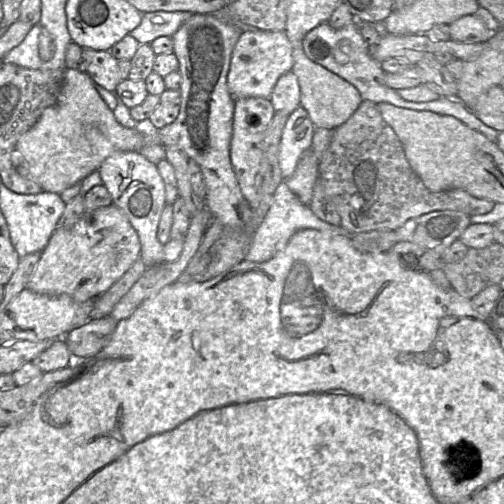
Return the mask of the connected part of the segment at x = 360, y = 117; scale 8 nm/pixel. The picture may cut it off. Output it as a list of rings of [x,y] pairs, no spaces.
[[[362,100],[353,115],[334,129],[330,145],[319,162],[319,180],[341,218],[341,227],[352,235],[373,230],[395,231],[409,219],[438,210],[455,210],[468,216],[489,213],[496,204],[492,200],[476,198],[464,190],[440,192],[428,190],[406,160],[402,144],[393,129],[383,120],[377,104]]]

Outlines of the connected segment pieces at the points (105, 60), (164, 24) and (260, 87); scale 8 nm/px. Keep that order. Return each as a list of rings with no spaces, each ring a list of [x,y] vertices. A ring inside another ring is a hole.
[[[82,48],[82,57],[86,62],[86,73],[100,86],[114,92],[122,81],[118,61],[108,51]]]
[[[188,11],[143,13],[141,23],[129,35],[139,44],[150,44],[161,36],[172,37],[191,15]]]
[[[251,30],[241,33],[230,61],[227,86],[232,96],[237,98],[270,98],[277,80],[292,71],[293,57],[291,44],[284,31]]]

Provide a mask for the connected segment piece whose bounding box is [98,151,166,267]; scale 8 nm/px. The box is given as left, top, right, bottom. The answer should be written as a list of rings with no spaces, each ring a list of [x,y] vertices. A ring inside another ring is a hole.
[[[118,151],[107,157],[98,169],[102,184],[136,230],[141,244],[140,259],[146,267],[164,262],[163,245],[157,238],[160,217],[166,205],[165,185],[157,165],[139,151]]]

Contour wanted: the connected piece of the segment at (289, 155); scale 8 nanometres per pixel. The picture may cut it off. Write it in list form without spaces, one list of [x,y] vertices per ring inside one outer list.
[[[298,107],[288,117],[279,147],[279,166],[283,180],[289,178],[303,155],[312,146],[315,126],[307,111]]]

